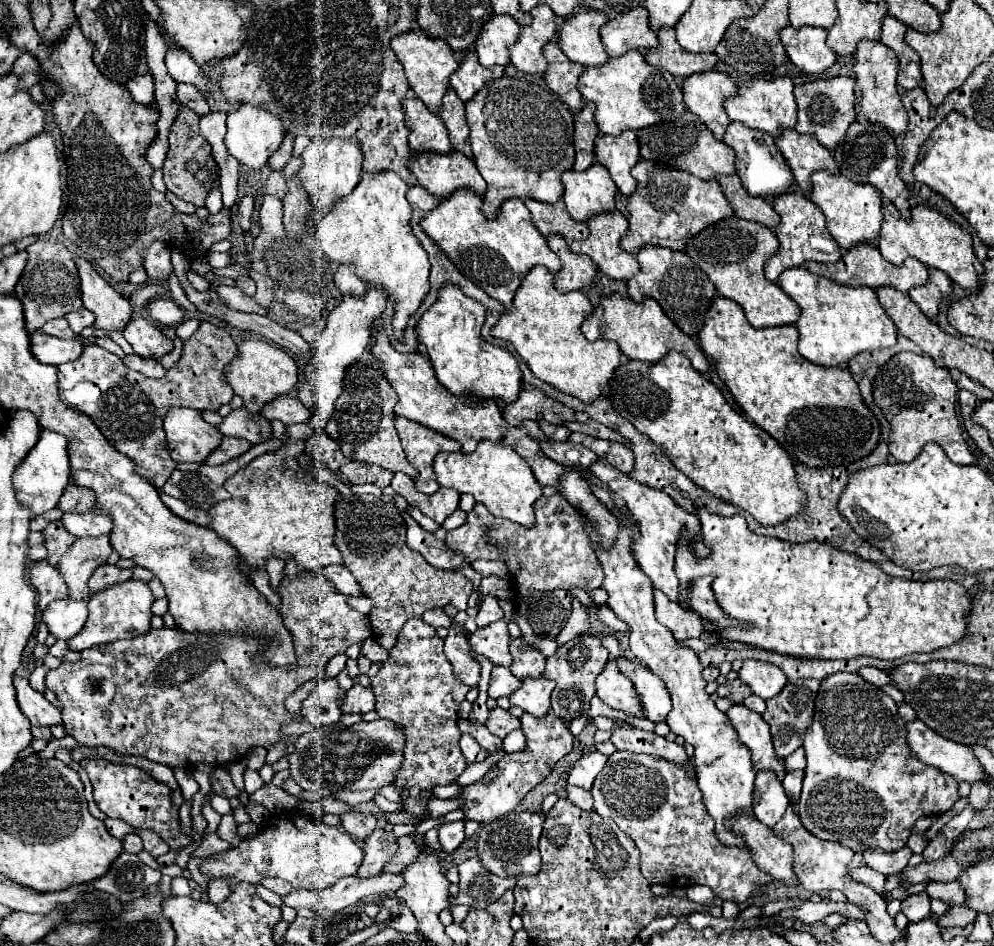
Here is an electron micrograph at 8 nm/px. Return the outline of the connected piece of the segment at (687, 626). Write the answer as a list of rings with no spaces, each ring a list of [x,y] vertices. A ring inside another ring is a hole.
[[[654,589],[654,607],[656,607],[656,619],[678,639],[690,639],[702,635],[702,619],[694,611],[688,611],[680,607],[678,603],[672,603],[666,599],[666,595],[660,589]]]

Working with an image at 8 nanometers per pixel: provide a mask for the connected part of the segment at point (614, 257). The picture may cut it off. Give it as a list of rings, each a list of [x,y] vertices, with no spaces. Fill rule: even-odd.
[[[620,211],[592,215],[588,221],[590,237],[568,243],[574,253],[588,255],[600,271],[612,279],[630,279],[638,271],[638,261],[632,253],[620,249],[620,239],[628,229],[628,221]]]

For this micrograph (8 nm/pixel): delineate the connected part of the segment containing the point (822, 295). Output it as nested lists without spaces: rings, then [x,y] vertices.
[[[792,267],[780,273],[778,285],[790,295],[798,307],[798,353],[824,367],[846,367],[852,355],[860,351],[874,351],[892,347],[896,343],[896,327],[876,299],[876,291],[870,287],[848,287],[832,279],[818,277],[804,267]]]

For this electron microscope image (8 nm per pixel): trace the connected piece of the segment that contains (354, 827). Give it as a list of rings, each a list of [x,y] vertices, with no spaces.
[[[348,811],[348,813],[342,813],[340,815],[340,825],[352,837],[356,837],[358,841],[364,841],[364,835],[368,835],[368,831],[374,831],[376,817],[374,815],[368,815],[368,813]]]

